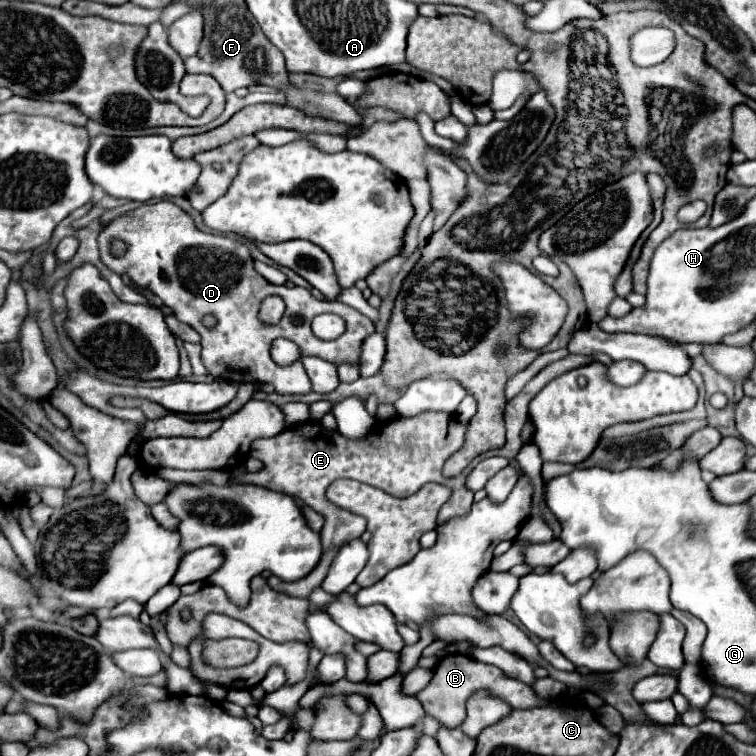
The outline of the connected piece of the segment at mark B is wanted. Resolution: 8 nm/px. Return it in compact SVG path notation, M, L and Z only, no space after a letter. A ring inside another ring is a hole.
M456 652L454 656L446 656L438 662L438 666L434 668L434 678L430 680L430 684L422 692L418 692L418 700L422 702L426 714L440 720L442 726L456 728L462 724L462 720L466 716L468 696L474 694L476 690L488 690L494 696L500 696L502 700L506 700L512 708L536 708L536 706L550 706L552 704L550 700L536 696L528 684L520 684L520 680L506 676L500 668L490 666L490 664L482 664L482 662L472 660L470 656L460 654L460 652Z

